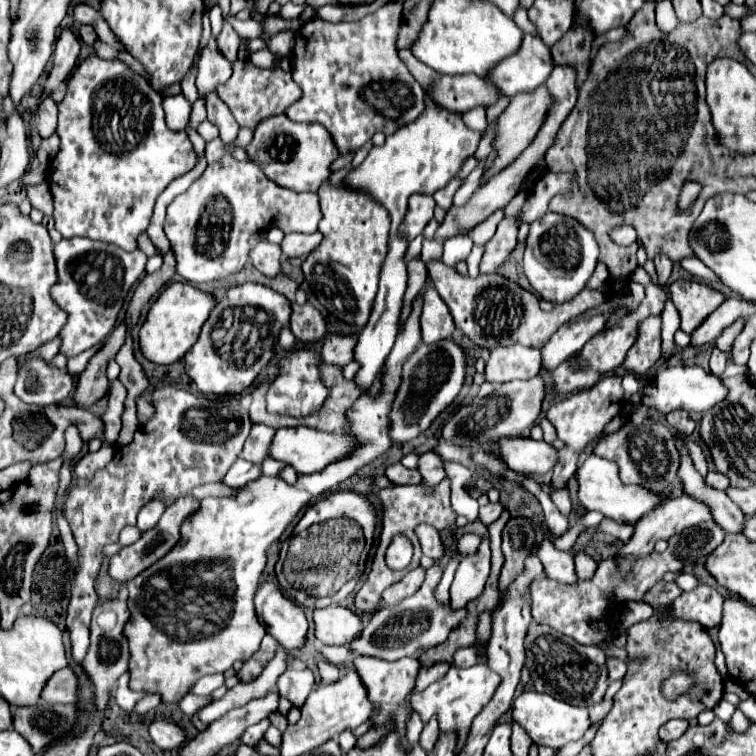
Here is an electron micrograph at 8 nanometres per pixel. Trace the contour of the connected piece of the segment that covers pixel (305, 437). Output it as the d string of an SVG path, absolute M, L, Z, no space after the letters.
M282 427L276 431L268 455L276 461L282 461L290 467L294 467L298 473L312 473L312 471L320 471L320 467L326 467L328 463L332 463L332 459L342 459L344 455L348 455L348 451L352 451L352 439L348 439L348 435L340 435L340 433L324 433L324 431L316 431L310 427Z

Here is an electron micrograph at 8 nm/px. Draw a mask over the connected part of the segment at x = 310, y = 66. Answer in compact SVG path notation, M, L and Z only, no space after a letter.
M388 3L374 11L372 15L366 15L358 21L342 21L342 23L330 23L324 19L312 19L304 23L296 31L296 45L292 51L292 79L302 89L302 97L292 103L284 111L284 115L296 123L320 123L324 125L340 151L340 155L348 151L360 149L366 141L372 139L374 133L382 131L384 135L392 135L396 129L412 123L418 119L426 107L424 91L416 79L412 79L410 71L398 57L398 31L402 23L402 3Z

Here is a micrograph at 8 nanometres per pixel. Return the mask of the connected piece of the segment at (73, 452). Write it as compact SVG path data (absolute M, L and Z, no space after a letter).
M70 425L70 427L68 427L65 433L65 440L65 450L62 454L64 461L76 457L83 445L83 441L75 425Z

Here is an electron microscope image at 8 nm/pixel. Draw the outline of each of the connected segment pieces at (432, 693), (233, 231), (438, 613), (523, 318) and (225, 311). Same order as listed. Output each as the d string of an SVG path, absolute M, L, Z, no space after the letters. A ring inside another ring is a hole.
M450 665L448 673L442 679L428 685L422 693L414 693L410 697L410 703L420 713L424 723L428 723L428 719L432 715L438 715L440 731L456 735L456 753L454 755L460 755L460 751L466 743L466 737L470 733L474 717L492 699L498 685L500 685L500 677L494 671L490 671L488 665L474 665L474 667L468 667L468 669L460 669L456 665Z
M224 155L220 161L210 163L190 189L170 203L164 231L178 261L176 271L186 281L198 285L238 273L248 261L252 233L272 227L284 233L316 231L318 221L320 207L316 193L296 193L280 187L264 175L258 163L236 161L232 155ZM218 197L226 199L230 207L208 207Z
M436 563L434 567L426 569L426 579L416 595L412 595L402 605L382 607L380 611L376 611L376 615L372 615L370 623L364 627L360 639L356 639L356 643L350 645L354 649L354 653L380 657L386 661L396 661L402 657L418 659L426 649L444 643L448 639L448 633L452 629L456 629L458 623L464 619L467 610L464 608L452 611L448 605L442 607L434 601L432 593L434 593L434 587L438 585L440 577L442 577L442 567Z
M430 261L428 273L432 279L432 287L440 293L440 297L448 305L456 327L476 345L486 347L486 349L492 349L496 345L508 347L516 343L540 349L558 331L560 325L564 325L568 319L588 309L602 305L608 297L606 285L600 289L584 287L576 297L572 297L566 303L556 303L556 307L550 313L546 313L540 309L540 299L534 291L520 287L518 283L506 279L500 273L478 275L472 279L468 275L460 275L454 267L444 265L442 261Z
M244 283L228 289L204 323L198 341L184 357L190 381L198 391L212 395L232 395L248 389L274 357L274 345L290 315L292 309L286 295L266 285Z

